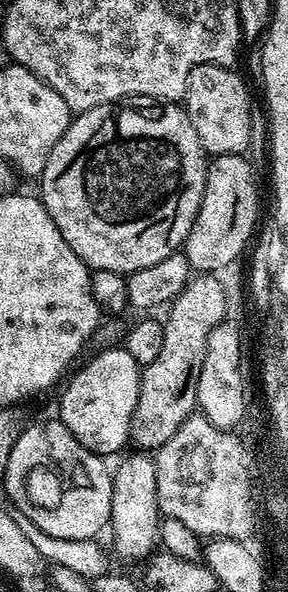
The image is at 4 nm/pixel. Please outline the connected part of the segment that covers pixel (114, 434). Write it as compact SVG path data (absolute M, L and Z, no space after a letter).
M113 346L101 350L86 368L81 368L69 380L61 396L59 419L87 450L102 458L129 444L129 427L139 398L141 368L124 347Z

